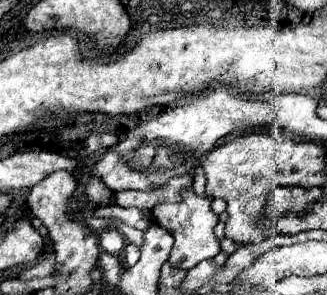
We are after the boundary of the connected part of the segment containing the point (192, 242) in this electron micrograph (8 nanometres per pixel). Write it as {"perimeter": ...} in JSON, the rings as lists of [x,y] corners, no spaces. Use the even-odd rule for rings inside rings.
{"perimeter":[[[188,187],[188,189],[182,191],[182,199],[176,205],[174,203],[154,205],[152,215],[154,215],[156,223],[160,227],[168,229],[172,233],[172,237],[174,237],[174,247],[172,247],[172,253],[170,253],[170,259],[168,259],[170,265],[188,271],[188,269],[196,267],[200,261],[212,259],[212,257],[216,257],[220,253],[220,241],[214,235],[218,215],[212,211],[210,203],[212,203],[210,197],[198,197],[194,193],[194,189]]]}

